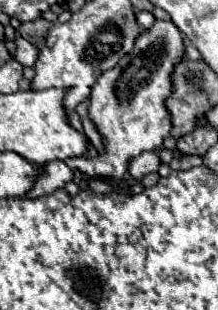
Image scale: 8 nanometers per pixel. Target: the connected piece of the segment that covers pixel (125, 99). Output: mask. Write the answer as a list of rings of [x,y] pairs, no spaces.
[[[156,21],[150,31],[140,33],[132,47],[132,53],[124,55],[112,71],[100,75],[100,79],[92,87],[88,117],[90,121],[94,121],[96,129],[102,135],[104,153],[94,159],[68,159],[66,165],[92,179],[122,181],[134,157],[138,157],[142,151],[160,149],[164,137],[168,137],[172,129],[170,113],[164,107],[164,99],[172,93],[170,71],[174,63],[182,59],[182,55],[182,33],[172,21]]]

